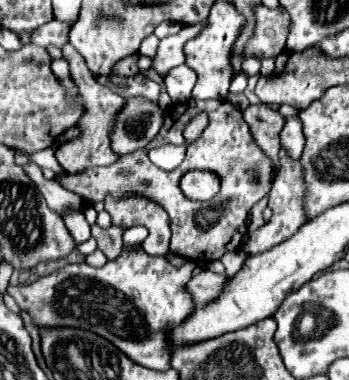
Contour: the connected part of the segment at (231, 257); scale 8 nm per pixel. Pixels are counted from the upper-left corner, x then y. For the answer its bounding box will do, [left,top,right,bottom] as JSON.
[220,250,246,276]

